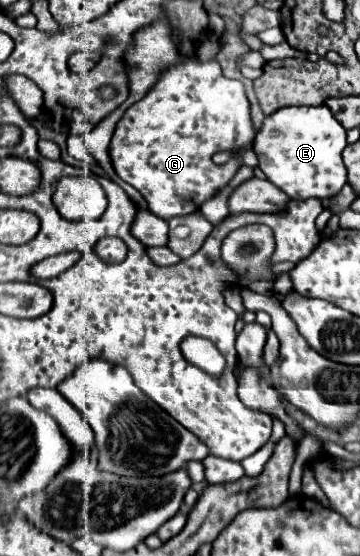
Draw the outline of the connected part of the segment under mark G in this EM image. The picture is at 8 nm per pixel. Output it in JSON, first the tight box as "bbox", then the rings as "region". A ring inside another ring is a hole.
{"bbox":[110,29,254,219],"region":[[[206,29],[204,33],[196,33],[190,39],[182,41],[182,49],[178,49],[180,59],[176,65],[166,67],[158,81],[150,87],[146,97],[134,103],[118,121],[116,131],[110,143],[112,165],[120,179],[130,183],[134,189],[142,193],[152,213],[162,219],[172,219],[176,215],[186,215],[196,211],[206,199],[210,199],[220,187],[224,187],[230,177],[240,167],[240,161],[234,159],[224,165],[216,165],[212,155],[224,149],[240,149],[254,141],[254,127],[250,121],[250,103],[244,93],[244,85],[240,81],[226,79],[222,75],[220,63],[216,59],[200,61],[196,57],[198,43],[218,41],[220,33]]]}

